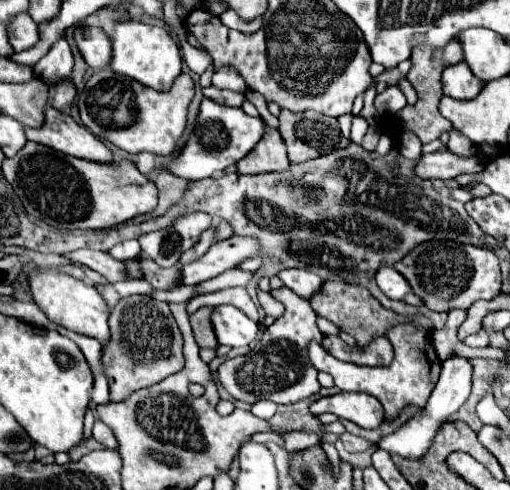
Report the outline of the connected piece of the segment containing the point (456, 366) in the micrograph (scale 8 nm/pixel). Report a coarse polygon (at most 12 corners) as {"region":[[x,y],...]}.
{"region":[[468,358],[442,364],[420,416],[384,436],[378,448],[404,458],[428,452],[440,424],[468,398]]}

